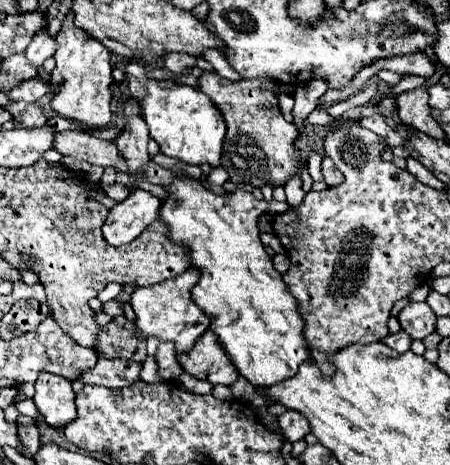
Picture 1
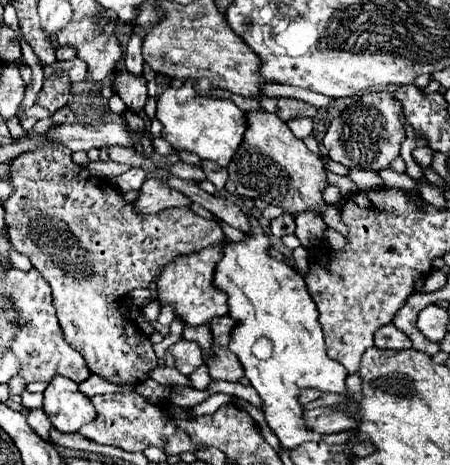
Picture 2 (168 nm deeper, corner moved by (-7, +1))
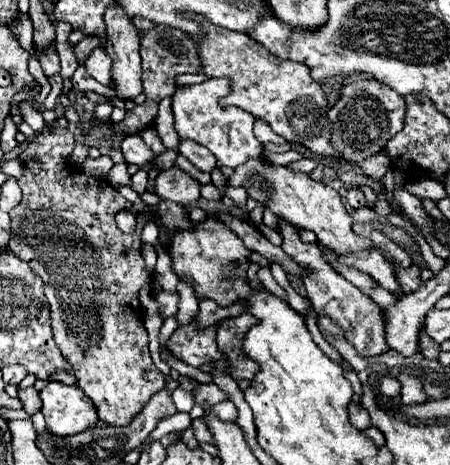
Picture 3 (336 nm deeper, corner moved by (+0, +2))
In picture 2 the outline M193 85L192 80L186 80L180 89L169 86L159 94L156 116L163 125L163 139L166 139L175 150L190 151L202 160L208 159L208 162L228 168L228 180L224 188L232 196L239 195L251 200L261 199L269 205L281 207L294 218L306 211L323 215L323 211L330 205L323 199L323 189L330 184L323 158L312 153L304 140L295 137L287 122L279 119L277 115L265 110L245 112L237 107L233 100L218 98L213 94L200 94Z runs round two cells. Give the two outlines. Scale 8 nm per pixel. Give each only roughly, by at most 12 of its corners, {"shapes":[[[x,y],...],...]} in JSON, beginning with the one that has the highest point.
{"shapes":[[[192,80],[159,94],[162,137],[228,168],[246,134],[233,100]],[[265,110],[228,165],[226,191],[294,218],[323,215],[323,158]]]}

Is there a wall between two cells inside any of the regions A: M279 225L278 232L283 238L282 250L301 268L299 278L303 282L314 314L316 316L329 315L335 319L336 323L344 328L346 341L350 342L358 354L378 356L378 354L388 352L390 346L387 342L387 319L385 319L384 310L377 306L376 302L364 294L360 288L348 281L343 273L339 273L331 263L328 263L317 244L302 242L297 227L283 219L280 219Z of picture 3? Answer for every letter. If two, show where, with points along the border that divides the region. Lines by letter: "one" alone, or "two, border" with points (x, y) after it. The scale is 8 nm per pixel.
A: one

